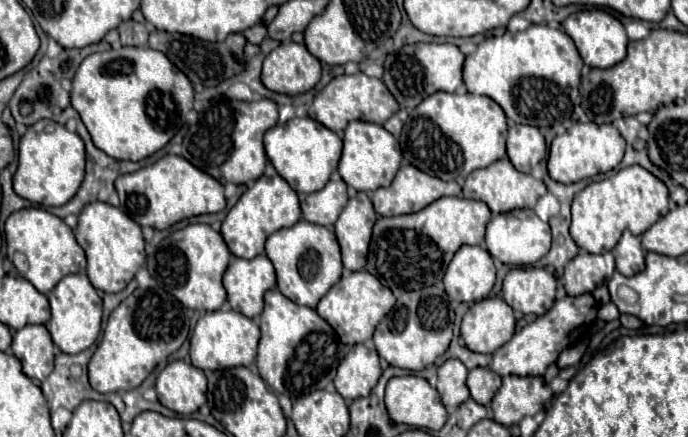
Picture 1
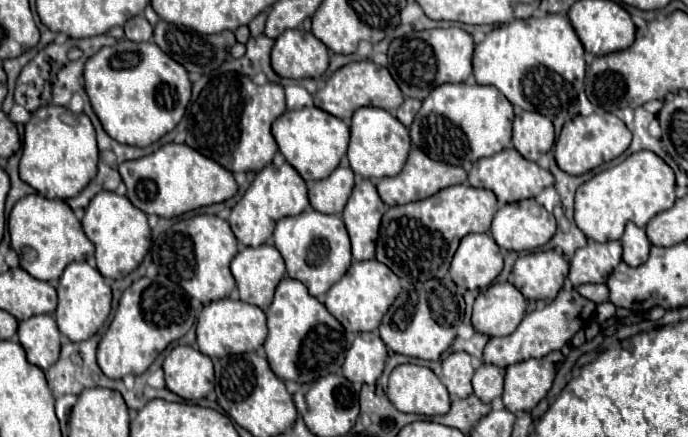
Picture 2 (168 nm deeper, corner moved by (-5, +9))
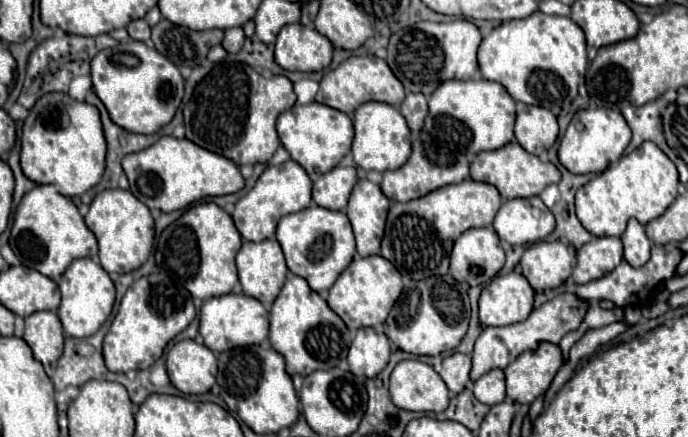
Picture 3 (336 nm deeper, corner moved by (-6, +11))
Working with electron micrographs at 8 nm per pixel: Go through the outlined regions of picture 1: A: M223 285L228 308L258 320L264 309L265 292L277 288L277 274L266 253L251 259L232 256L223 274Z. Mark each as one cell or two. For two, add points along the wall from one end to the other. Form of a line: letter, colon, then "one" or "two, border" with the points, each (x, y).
A: one

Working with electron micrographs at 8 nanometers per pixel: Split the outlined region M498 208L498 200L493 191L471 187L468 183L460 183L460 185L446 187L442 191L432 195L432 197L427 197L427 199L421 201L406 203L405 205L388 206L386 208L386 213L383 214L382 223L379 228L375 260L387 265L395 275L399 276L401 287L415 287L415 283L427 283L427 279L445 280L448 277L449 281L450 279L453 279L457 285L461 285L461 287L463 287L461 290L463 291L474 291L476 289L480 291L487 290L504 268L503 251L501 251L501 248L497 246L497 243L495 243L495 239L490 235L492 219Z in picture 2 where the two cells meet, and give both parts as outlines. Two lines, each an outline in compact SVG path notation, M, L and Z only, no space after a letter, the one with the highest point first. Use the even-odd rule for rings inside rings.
M468 183L446 187L421 201L388 206L379 228L375 260L387 265L399 276L401 287L415 287L415 283L427 283L427 279L445 280L449 277L449 267L461 239L469 233L490 232L498 208L498 200L493 191L471 187Z
M490 232L469 233L459 242L449 267L448 279L453 279L457 285L461 285L463 291L487 290L502 272L503 260L503 251L497 246Z

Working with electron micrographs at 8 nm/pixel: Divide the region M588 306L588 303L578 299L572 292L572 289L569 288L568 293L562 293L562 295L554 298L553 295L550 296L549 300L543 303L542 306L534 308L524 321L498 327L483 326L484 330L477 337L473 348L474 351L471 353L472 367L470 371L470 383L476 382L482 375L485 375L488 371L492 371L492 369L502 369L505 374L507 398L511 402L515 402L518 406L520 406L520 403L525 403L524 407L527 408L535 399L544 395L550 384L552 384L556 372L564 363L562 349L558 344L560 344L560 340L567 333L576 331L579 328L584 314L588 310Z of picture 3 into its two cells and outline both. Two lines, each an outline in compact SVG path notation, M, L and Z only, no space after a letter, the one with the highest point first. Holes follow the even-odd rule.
M569 288L568 293L562 293L554 298L553 295L550 296L542 306L534 308L524 321L498 327L483 326L484 330L477 337L474 351L471 353L470 383L476 382L492 369L504 370L520 353L536 349L540 342L549 341L549 343L560 344L560 340L567 333L579 328L588 306L588 303L578 299Z
M549 341L540 342L534 350L523 351L504 368L507 398L528 407L545 394L560 366L562 349Z

